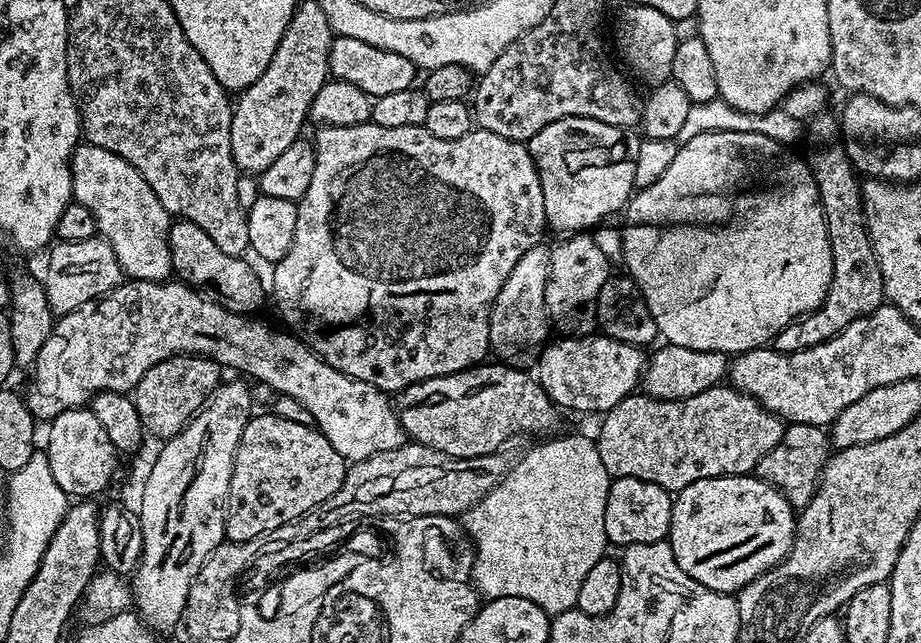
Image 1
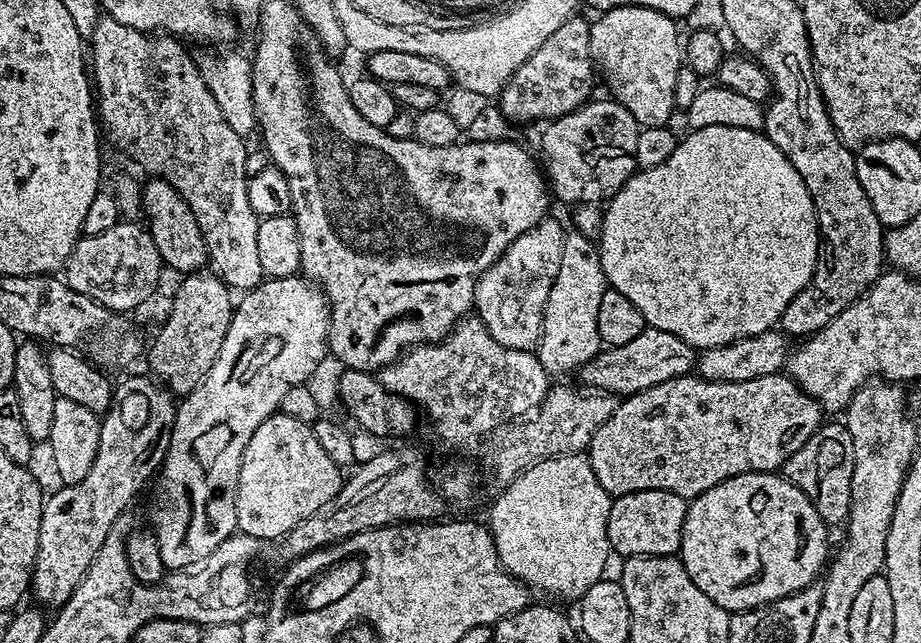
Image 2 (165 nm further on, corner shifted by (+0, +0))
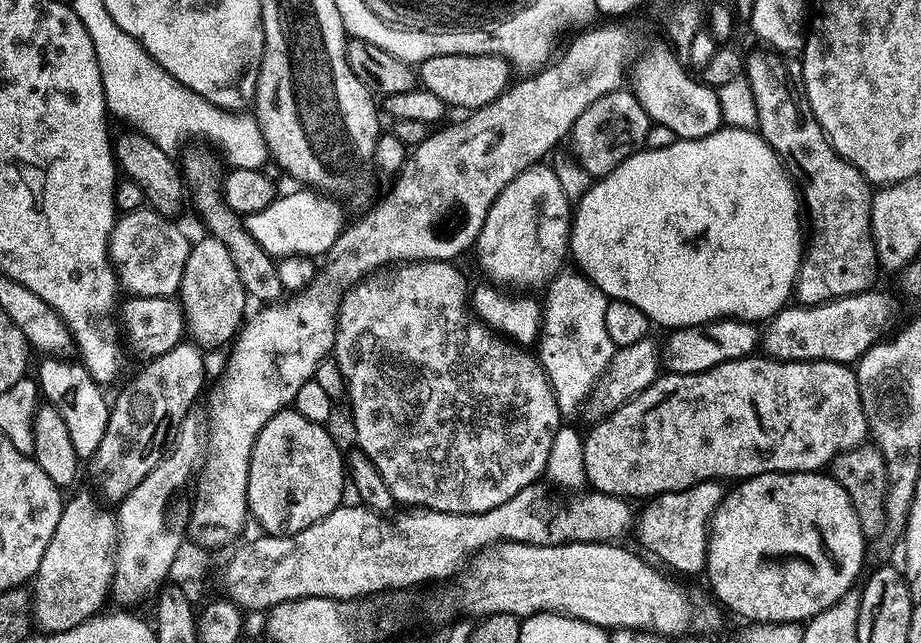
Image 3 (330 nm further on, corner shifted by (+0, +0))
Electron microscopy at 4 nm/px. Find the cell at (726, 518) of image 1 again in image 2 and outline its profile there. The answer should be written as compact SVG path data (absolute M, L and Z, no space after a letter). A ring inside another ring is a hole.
M747 472L722 481L689 503L678 559L706 598L729 614L739 614L813 587L830 560L828 532L829 525L818 514L815 502L798 486L776 472Z

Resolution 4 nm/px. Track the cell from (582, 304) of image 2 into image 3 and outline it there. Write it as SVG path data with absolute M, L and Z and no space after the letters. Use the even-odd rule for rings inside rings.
M568 271L557 272L547 285L548 297L542 300L542 331L538 337L538 359L564 414L576 407L577 411L585 403L617 352L616 345L610 342L610 334L606 334L608 297L583 272Z

